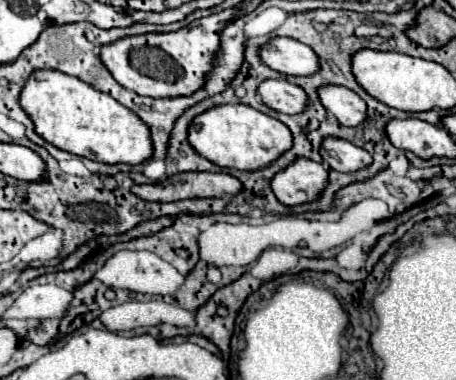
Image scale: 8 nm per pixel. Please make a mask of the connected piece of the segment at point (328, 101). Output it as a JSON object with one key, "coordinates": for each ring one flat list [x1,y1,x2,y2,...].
{"coordinates":[[320,87,318,89,322,105,346,127,358,127,366,119,366,103,346,87]]}

